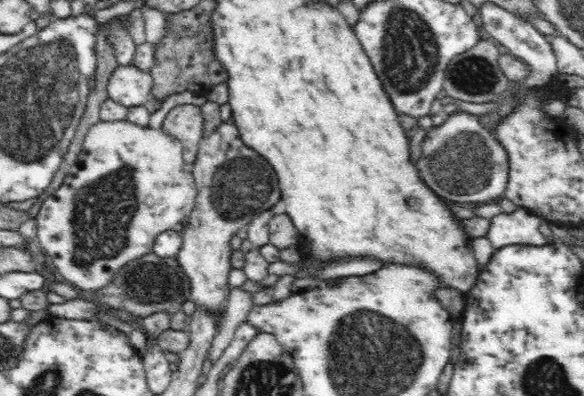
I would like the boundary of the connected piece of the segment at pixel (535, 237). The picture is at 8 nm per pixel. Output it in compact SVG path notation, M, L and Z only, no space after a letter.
M517 207L511 214L499 212L493 215L484 237L490 240L494 250L509 246L510 243L529 243L533 246L553 244L554 236L547 238L539 231L541 222L544 219Z

